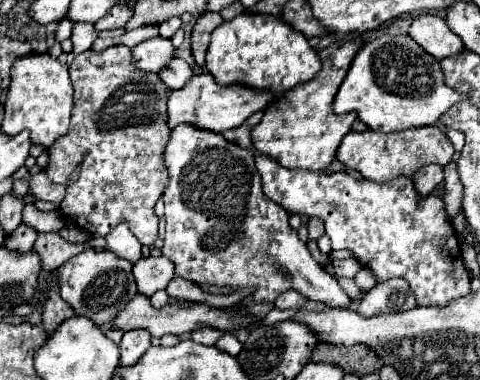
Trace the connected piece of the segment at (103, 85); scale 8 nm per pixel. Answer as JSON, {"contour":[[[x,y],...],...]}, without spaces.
{"contour":[[[113,45],[101,53],[85,51],[75,55],[73,71],[69,71],[75,87],[75,107],[71,113],[69,133],[47,151],[49,167],[47,177],[53,183],[67,185],[75,169],[79,167],[79,179],[67,185],[67,195],[61,203],[61,213],[75,221],[77,227],[91,235],[105,237],[115,225],[125,221],[131,233],[147,247],[157,241],[157,215],[153,207],[167,185],[167,171],[163,165],[163,151],[169,141],[171,129],[167,127],[167,97],[171,91],[163,87],[157,73],[143,73],[131,61],[131,49],[125,45]]]}

